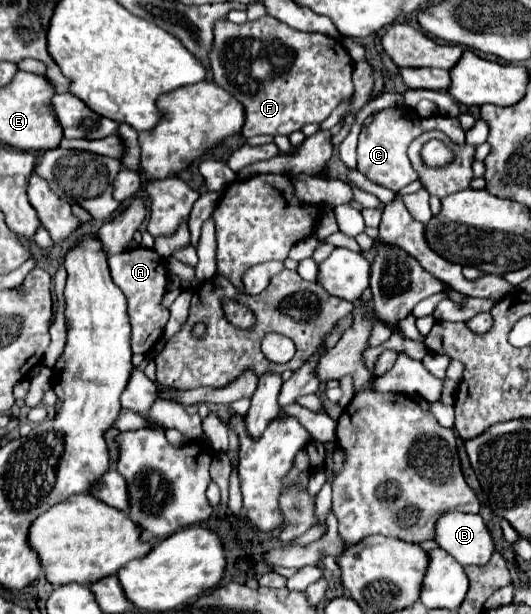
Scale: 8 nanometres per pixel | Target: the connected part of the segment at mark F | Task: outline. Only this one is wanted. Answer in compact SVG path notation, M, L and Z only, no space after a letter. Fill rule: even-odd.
M262 16L246 24L218 22L214 26L210 64L214 82L244 106L244 138L258 134L290 136L302 124L324 122L338 104L354 94L354 62L340 40L290 28L272 16Z

